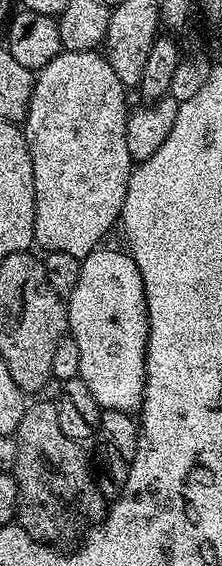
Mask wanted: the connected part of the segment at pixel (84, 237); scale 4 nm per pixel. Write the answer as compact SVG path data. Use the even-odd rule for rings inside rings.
M62 51L51 63L45 65L43 69L39 70L38 76L36 77L36 86L34 87L34 91L32 92L32 102L30 103L30 107L28 108L28 115L26 120L22 125L22 132L24 135L24 140L28 142L28 150L30 151L30 159L32 160L32 170L34 171L34 195L36 196L36 214L34 215L34 241L37 246L41 245L41 250L47 251L49 253L53 253L54 251L66 251L66 255L74 255L75 257L79 257L81 259L88 256L89 253L92 252L93 249L97 248L101 244L100 241L104 236L107 235L108 232L112 229L112 224L119 222L120 212L124 210L124 200L126 199L126 195L128 194L128 178L132 175L132 170L134 168L134 162L131 159L131 155L127 153L126 147L126 131L127 131L127 119L129 115L129 110L127 108L124 109L124 93L126 93L126 87L123 83L118 79L118 75L114 71L114 67L109 63L107 56L101 55L99 52L91 51L84 53L70 53Z

